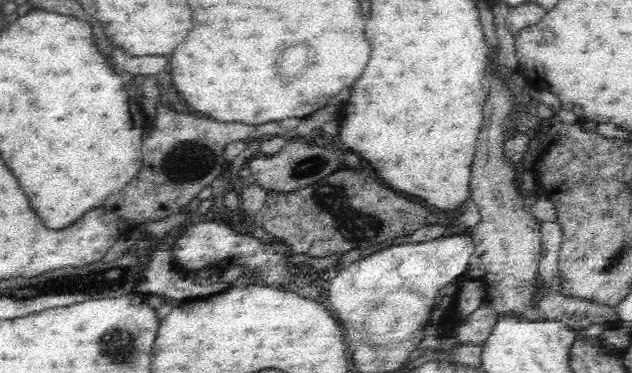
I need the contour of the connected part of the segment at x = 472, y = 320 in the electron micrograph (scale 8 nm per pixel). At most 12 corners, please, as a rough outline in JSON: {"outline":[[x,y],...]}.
{"outline":[[478,307],[466,322],[456,325],[463,344],[482,345],[497,312]]}

